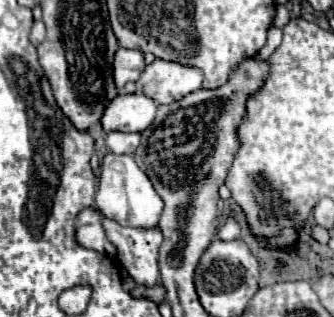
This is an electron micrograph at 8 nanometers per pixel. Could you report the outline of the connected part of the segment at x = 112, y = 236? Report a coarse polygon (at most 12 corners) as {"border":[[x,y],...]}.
{"border":[[101,214],[107,240],[135,284],[159,282],[159,228],[121,228]]}

